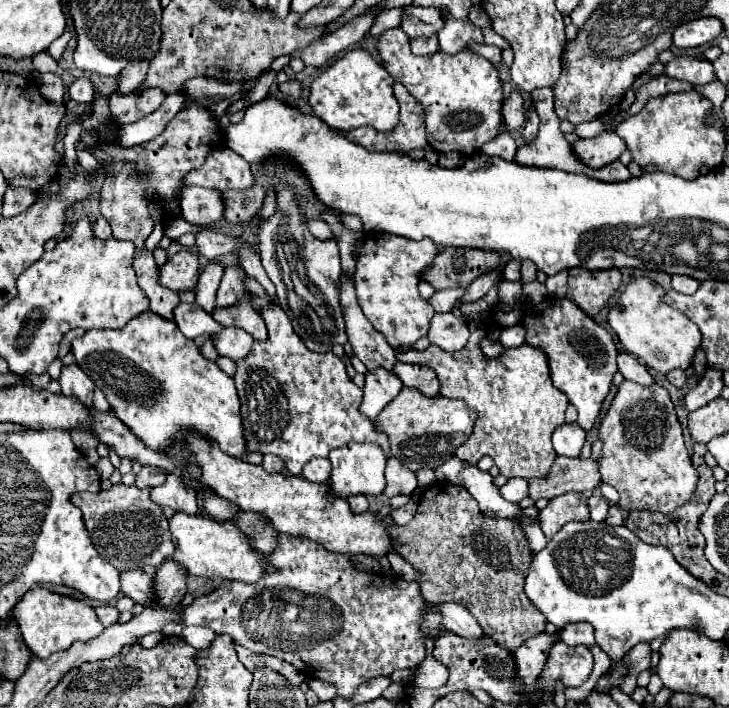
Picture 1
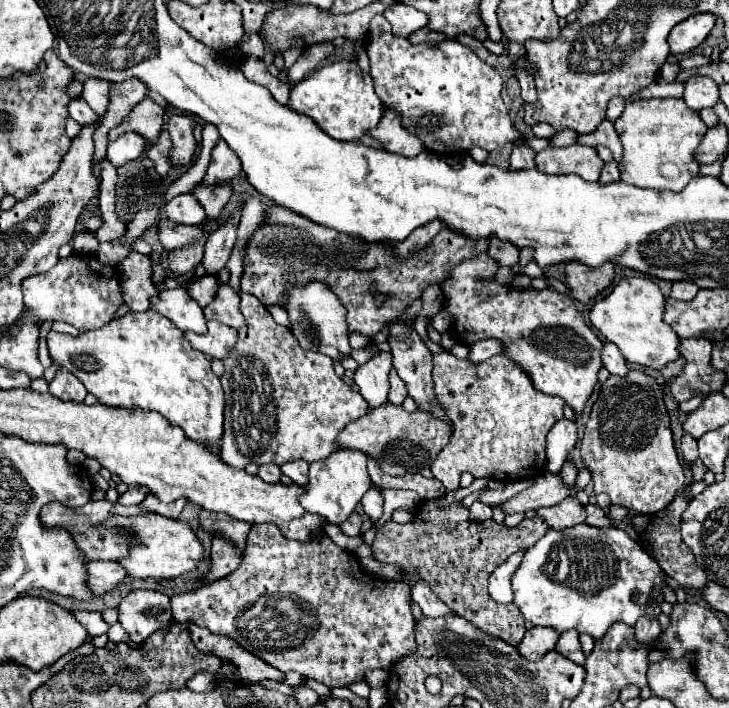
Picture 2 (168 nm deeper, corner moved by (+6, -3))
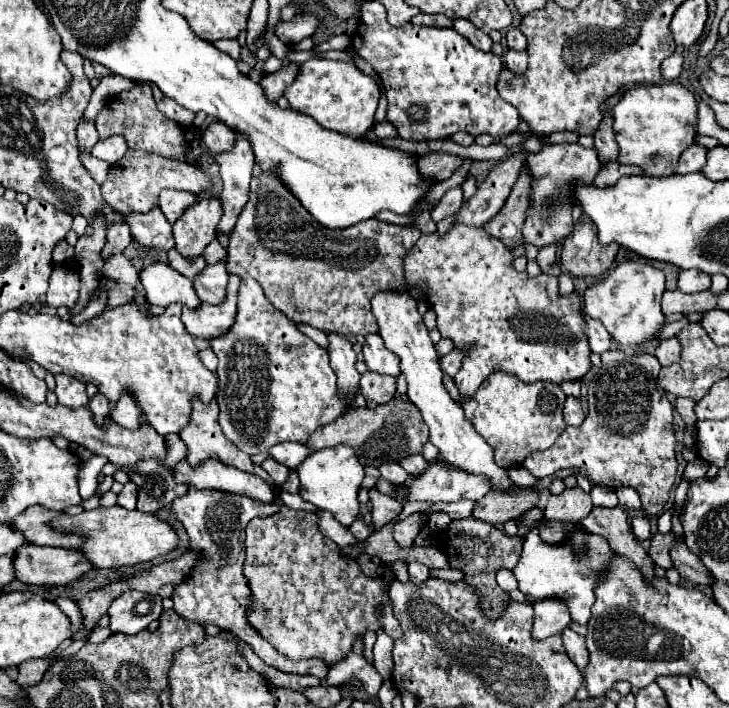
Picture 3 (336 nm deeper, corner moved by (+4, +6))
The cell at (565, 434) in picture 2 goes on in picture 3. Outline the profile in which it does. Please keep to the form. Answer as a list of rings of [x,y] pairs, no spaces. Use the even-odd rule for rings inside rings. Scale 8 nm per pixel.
[[[566,398],[566,404],[564,404],[564,420],[568,426],[580,426],[582,420],[584,420],[584,410],[580,406],[580,400],[578,398]]]

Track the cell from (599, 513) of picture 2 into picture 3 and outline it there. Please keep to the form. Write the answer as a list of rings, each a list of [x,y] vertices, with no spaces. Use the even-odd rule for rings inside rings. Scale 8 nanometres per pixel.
[[[620,506],[594,508],[580,524],[584,524],[586,532],[604,536],[608,540],[610,548],[616,554],[630,558],[646,578],[654,576],[654,562],[646,554],[646,550],[642,546],[638,546],[638,540],[630,530],[628,516],[626,516],[624,508],[620,508]]]

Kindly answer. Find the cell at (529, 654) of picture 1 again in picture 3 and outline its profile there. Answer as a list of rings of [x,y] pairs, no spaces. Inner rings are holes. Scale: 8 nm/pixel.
[[[536,600],[532,628],[534,638],[544,640],[552,634],[560,634],[570,622],[568,606],[562,600]]]

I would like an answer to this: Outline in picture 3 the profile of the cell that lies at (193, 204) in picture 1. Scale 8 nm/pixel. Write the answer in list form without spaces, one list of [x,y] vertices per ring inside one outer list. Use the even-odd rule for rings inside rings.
[[[168,190],[168,192],[160,192],[160,210],[162,214],[168,218],[170,224],[174,224],[182,212],[192,206],[196,202],[196,196],[192,196],[190,192],[180,192],[180,190]]]

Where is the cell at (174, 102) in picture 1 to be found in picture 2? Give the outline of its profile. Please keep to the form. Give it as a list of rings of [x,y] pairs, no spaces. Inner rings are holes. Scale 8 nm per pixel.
[[[124,133],[116,141],[108,145],[108,159],[112,165],[124,165],[132,159],[138,159],[146,151],[146,139],[138,137],[138,133]]]

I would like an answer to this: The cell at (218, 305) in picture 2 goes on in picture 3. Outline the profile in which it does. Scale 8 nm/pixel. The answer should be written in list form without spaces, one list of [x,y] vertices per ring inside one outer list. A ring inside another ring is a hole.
[[[216,262],[206,266],[204,272],[200,272],[200,276],[196,276],[194,280],[198,298],[206,304],[220,304],[226,296],[226,284],[228,284],[226,262]]]

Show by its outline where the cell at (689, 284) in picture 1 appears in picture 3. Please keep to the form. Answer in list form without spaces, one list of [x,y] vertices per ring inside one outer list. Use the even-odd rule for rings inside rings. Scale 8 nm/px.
[[[682,270],[680,278],[678,278],[678,288],[686,294],[708,290],[710,284],[712,284],[712,278],[704,272],[696,272],[696,270]]]

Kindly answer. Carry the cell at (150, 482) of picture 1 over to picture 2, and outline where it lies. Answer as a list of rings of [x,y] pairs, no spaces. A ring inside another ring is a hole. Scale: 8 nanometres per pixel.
[[[132,485],[132,487],[128,487],[128,491],[124,495],[120,495],[118,503],[122,503],[122,505],[134,505],[134,503],[140,503],[146,495],[148,495],[148,489],[146,487]]]

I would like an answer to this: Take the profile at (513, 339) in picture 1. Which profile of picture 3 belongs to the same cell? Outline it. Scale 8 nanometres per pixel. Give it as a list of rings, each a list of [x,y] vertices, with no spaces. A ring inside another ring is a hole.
[[[454,350],[454,352],[446,354],[446,356],[442,356],[442,358],[440,358],[442,374],[454,378],[456,372],[458,372],[458,368],[460,368],[460,364],[462,364],[462,358],[464,358],[464,352],[458,352],[458,350]]]

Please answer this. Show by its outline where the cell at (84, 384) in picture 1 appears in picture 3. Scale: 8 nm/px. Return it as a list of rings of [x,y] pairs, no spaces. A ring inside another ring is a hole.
[[[56,374],[56,390],[54,394],[58,396],[58,402],[62,406],[68,408],[80,408],[88,404],[88,396],[86,396],[86,384],[80,380],[74,380],[72,376],[64,376],[64,374]]]

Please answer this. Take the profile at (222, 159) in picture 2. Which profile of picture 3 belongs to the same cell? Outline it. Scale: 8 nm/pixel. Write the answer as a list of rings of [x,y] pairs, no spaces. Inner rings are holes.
[[[216,120],[216,122],[208,124],[202,140],[204,140],[204,144],[208,146],[210,152],[226,152],[234,146],[236,132],[232,132],[232,128],[226,128],[224,122]]]

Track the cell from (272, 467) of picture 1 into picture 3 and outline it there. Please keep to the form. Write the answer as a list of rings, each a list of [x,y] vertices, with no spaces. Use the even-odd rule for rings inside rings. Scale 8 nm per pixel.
[[[268,458],[268,460],[264,460],[262,462],[262,468],[272,476],[272,480],[274,480],[274,484],[280,488],[284,482],[286,482],[286,478],[290,476],[290,470],[288,470],[288,466],[284,466],[284,464],[278,464],[276,460],[272,460],[272,458]]]

